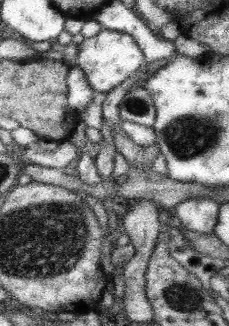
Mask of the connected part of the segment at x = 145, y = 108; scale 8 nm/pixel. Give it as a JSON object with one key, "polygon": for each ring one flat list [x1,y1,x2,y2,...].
{"polygon":[[143,84,126,92,124,100,117,107,117,112,120,113,121,122,130,121,153,127,156,120,154,101]]}

